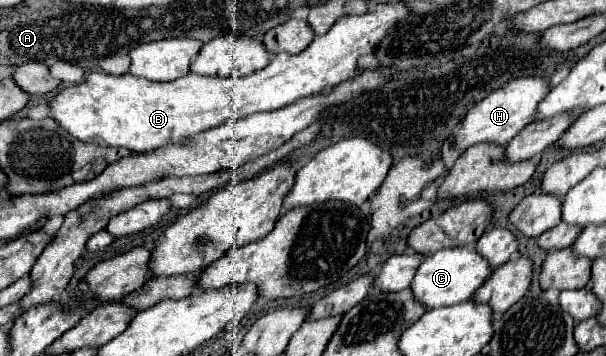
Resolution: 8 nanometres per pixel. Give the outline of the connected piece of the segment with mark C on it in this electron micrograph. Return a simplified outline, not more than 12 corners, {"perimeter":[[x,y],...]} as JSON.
{"perimeter":[[467,247],[419,265],[413,299],[425,309],[469,301],[491,267]]}

